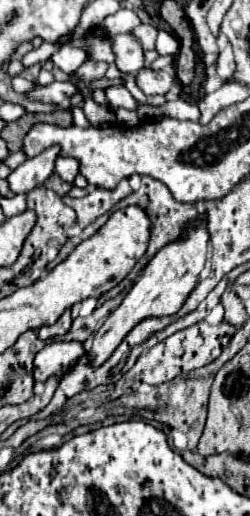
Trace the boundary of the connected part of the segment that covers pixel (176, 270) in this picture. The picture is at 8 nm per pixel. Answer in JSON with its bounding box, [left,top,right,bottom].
[86,220,208,364]

